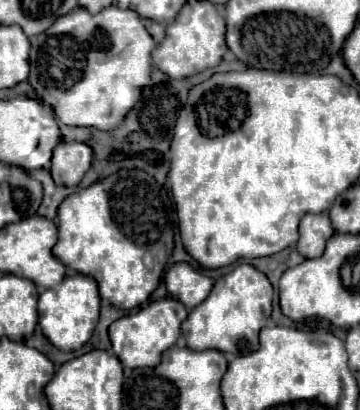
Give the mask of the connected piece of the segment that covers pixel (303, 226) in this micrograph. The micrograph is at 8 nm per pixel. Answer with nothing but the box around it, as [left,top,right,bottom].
[296,214,332,258]

